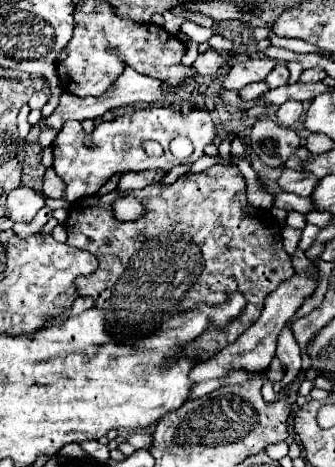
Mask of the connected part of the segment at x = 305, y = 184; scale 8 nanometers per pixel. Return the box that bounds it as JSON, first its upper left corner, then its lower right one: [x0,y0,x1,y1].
[279,168,319,196]

